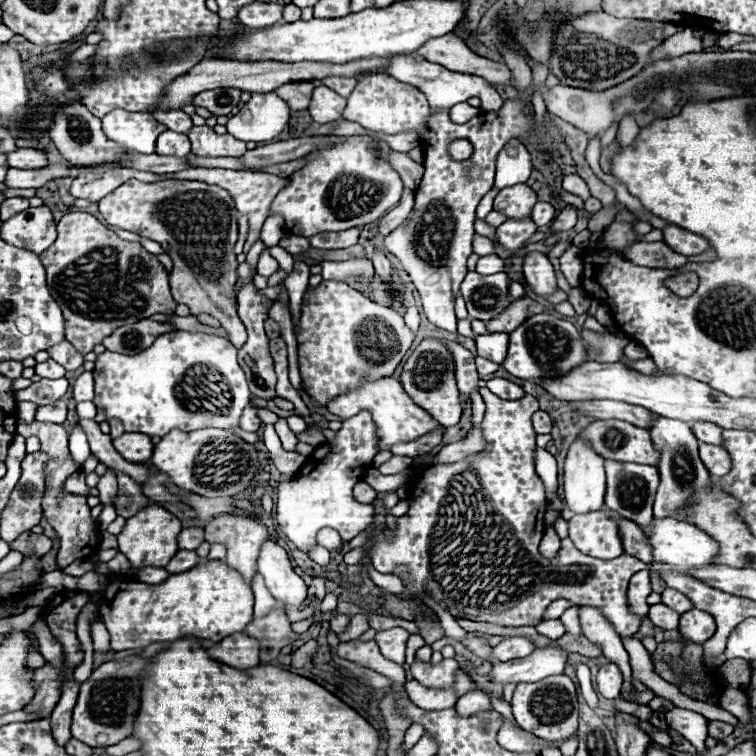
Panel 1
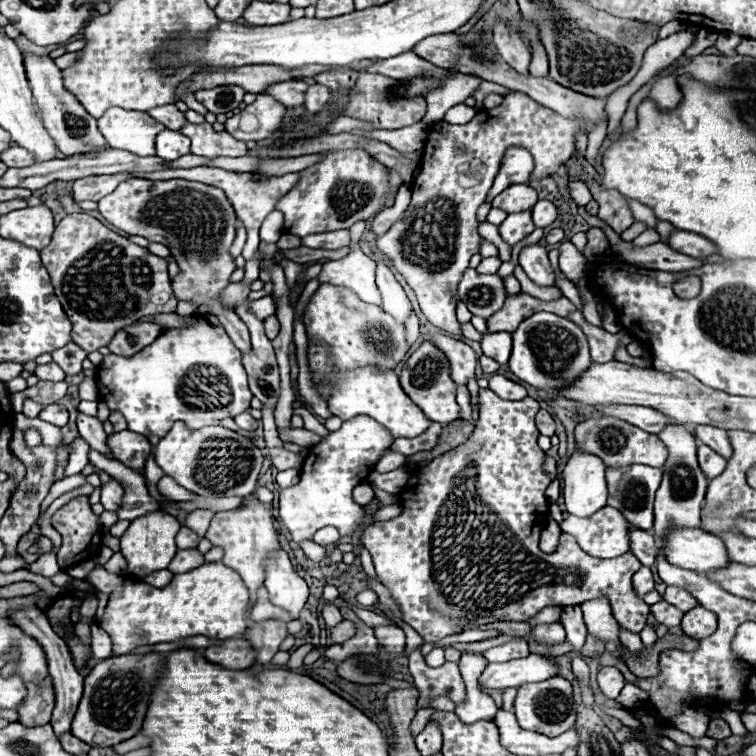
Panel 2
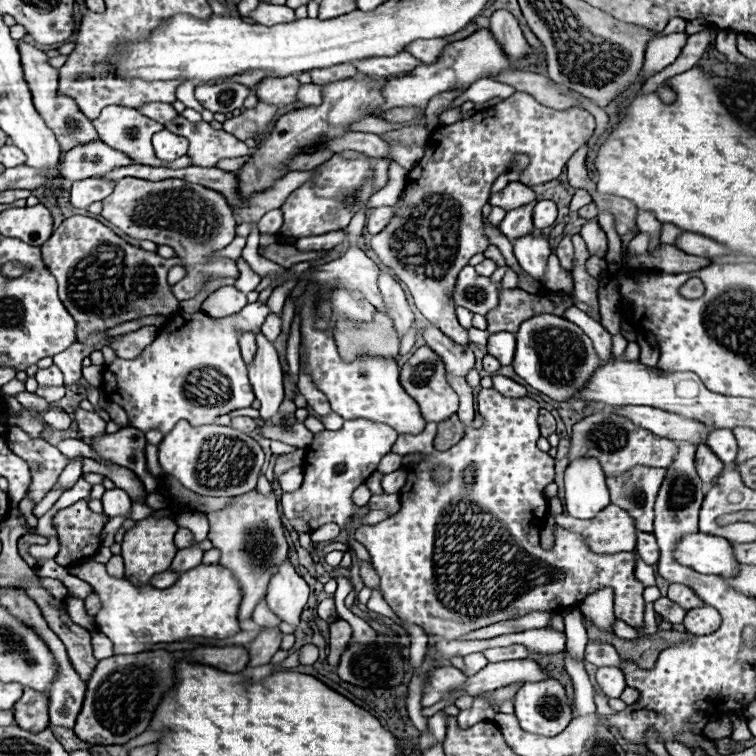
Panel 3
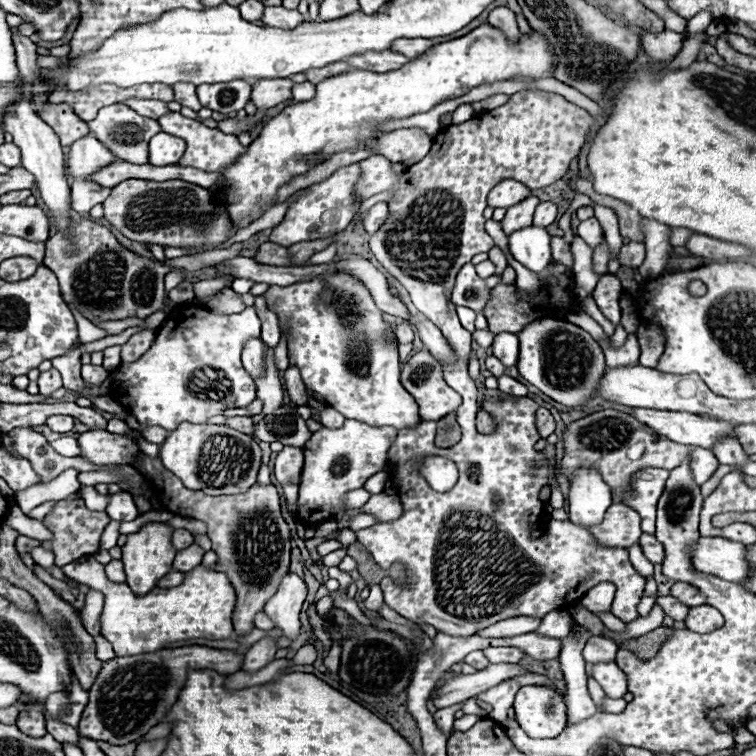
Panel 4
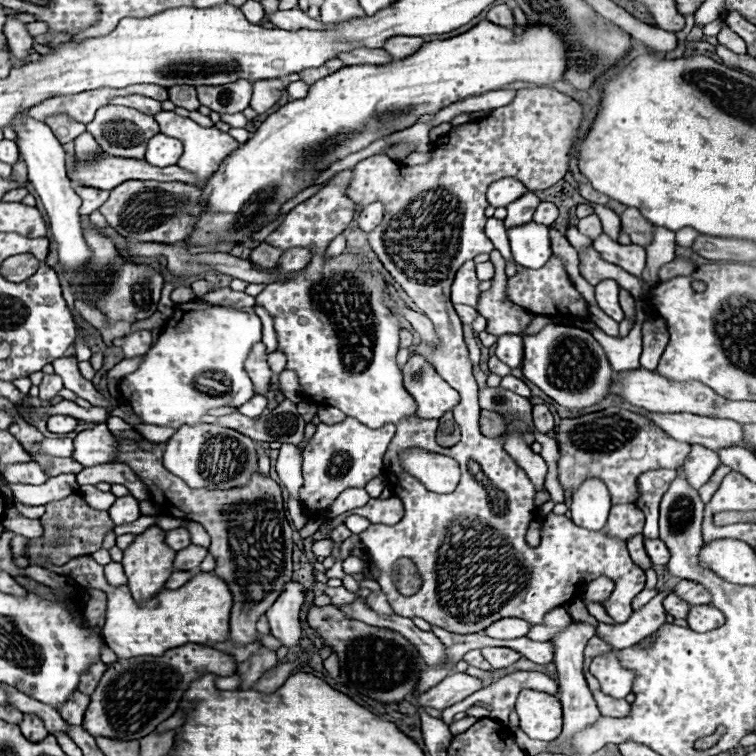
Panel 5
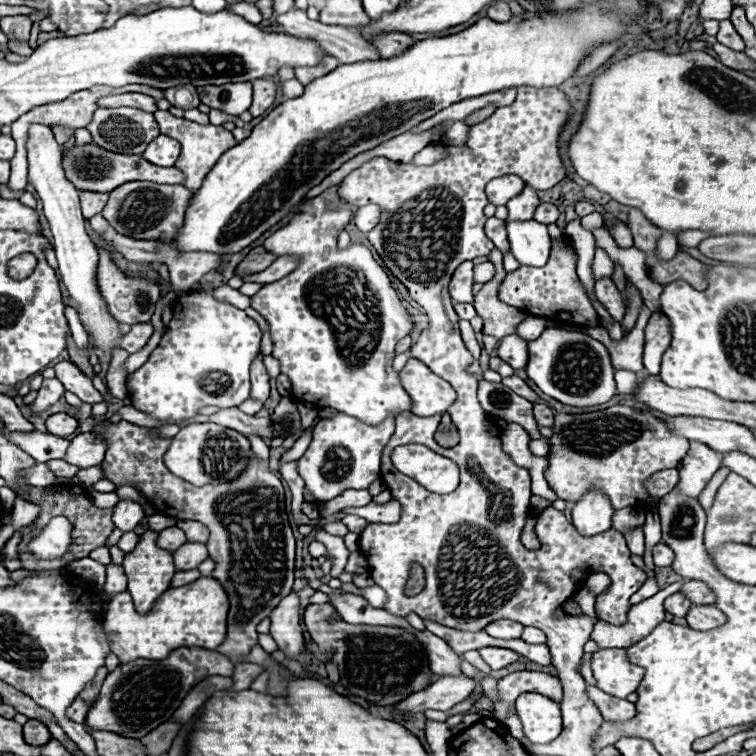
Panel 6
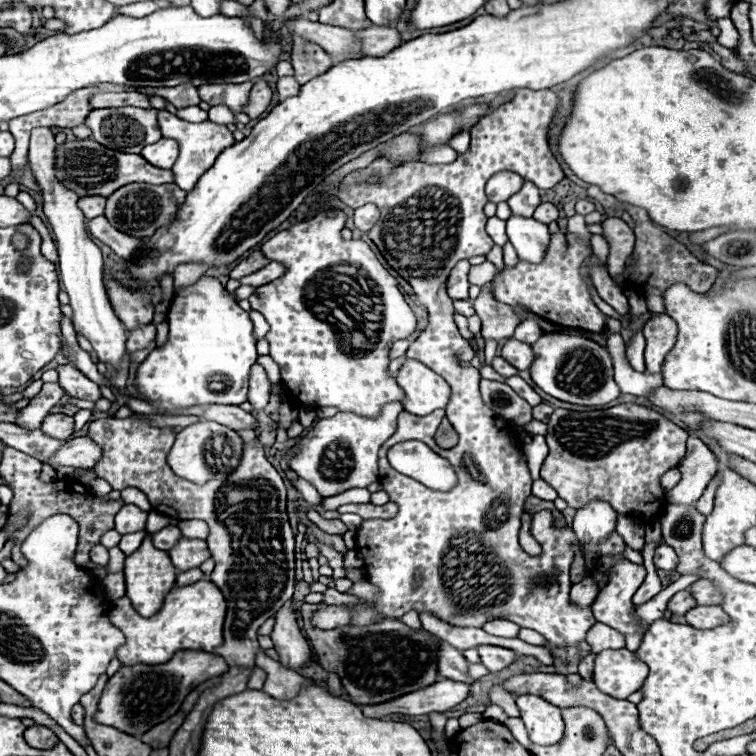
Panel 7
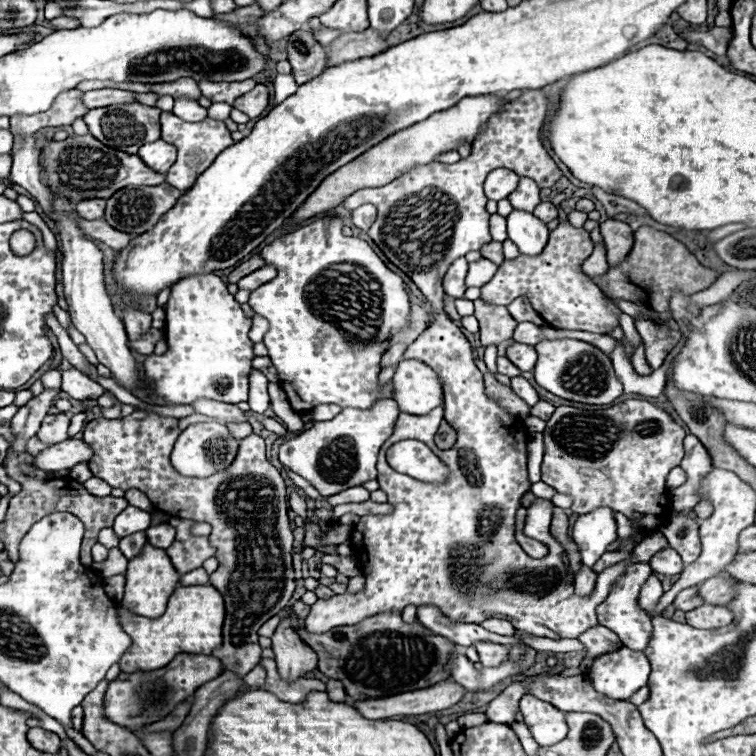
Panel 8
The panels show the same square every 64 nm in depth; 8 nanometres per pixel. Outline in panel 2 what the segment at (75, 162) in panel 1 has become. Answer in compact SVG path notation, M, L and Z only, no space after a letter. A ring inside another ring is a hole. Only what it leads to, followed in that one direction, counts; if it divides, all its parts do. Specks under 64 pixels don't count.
M28 54L24 58L24 66L26 66L26 76L28 76L30 88L34 92L36 104L42 110L44 126L64 156L88 154L88 152L98 152L102 148L108 148L108 142L104 140L104 136L98 130L96 118L92 118L72 94L68 94L68 90L64 88L62 70L48 56Z

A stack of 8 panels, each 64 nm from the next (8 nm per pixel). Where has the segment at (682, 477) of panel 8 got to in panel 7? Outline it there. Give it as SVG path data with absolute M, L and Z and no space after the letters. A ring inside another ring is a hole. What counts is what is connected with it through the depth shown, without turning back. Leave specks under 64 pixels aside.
M672 468L672 470L668 470L666 474L662 474L662 478L660 478L660 486L662 486L662 492L664 494L668 494L676 484L680 482L680 470L678 468Z

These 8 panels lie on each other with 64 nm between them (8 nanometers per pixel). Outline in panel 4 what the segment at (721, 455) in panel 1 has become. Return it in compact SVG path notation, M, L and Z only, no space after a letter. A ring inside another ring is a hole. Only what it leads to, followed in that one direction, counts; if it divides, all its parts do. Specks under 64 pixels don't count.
M698 446L698 448L692 452L692 462L690 462L690 466L692 466L692 474L694 474L696 482L698 482L698 484L704 484L704 482L718 470L720 462L718 462L716 456L712 454L712 450Z

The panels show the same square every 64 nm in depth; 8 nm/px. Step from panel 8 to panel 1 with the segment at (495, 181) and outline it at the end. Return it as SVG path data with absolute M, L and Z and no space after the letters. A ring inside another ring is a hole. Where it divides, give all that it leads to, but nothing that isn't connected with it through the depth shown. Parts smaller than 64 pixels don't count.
M526 184L506 186L498 192L494 200L494 210L502 212L508 218L530 218L530 212L536 204L536 192Z

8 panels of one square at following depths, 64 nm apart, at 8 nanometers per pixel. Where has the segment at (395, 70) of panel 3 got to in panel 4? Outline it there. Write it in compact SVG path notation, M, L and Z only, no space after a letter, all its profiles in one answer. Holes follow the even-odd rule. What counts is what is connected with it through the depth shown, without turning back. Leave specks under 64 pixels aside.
M384 52L384 54L358 54L356 58L346 58L352 68L370 70L370 72L390 72L398 70L410 62L410 58L398 52Z

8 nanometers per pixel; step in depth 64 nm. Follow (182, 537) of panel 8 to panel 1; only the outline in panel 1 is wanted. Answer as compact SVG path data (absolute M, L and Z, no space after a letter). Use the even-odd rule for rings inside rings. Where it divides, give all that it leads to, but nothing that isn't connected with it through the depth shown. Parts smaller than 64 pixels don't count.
M178 550L174 554L174 558L168 562L166 570L170 574L180 574L180 572L186 572L190 568L194 568L196 564L200 564L202 560L196 556L196 552L190 552L190 550Z

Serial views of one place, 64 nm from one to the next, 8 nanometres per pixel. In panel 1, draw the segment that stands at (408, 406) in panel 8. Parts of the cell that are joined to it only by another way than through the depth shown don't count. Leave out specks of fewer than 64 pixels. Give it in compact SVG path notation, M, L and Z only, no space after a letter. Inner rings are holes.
M424 338L414 348L414 352L406 360L406 364L402 368L402 374L400 374L400 382L402 382L404 390L410 394L410 398L420 408L430 412L444 428L456 426L460 422L460 416L462 416L462 410L464 410L464 406L460 402L460 396L458 396L454 372L456 372L454 356L446 348L446 344L442 344L438 338Z

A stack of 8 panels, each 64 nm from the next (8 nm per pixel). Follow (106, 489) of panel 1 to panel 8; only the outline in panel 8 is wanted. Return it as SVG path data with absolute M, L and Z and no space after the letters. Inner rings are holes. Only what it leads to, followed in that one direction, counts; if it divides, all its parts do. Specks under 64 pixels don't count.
M126 506L118 516L116 516L116 522L114 522L114 532L118 534L118 538L124 538L124 536L130 536L134 532L142 532L150 526L150 514L136 508L136 506Z

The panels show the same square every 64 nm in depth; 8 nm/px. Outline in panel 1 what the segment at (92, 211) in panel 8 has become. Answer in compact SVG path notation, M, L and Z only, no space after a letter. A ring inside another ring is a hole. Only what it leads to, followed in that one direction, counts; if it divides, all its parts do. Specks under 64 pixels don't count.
M114 168L102 174L80 174L74 178L70 186L70 194L74 198L84 198L90 202L98 202L118 186L122 186L126 180L136 178L144 182L156 182L167 179L166 174L156 174L152 172L132 170L132 168Z

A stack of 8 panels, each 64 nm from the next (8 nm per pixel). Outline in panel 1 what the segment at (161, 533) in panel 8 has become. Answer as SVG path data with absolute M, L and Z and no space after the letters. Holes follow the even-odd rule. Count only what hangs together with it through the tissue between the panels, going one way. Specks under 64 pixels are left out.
M192 526L192 528L182 528L178 536L178 546L180 550L196 550L204 542L204 528Z

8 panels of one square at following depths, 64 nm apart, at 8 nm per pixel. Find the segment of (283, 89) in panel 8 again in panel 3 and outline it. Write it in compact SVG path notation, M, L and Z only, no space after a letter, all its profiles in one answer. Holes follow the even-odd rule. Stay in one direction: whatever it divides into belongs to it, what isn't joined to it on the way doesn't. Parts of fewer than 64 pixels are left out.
M304 84L302 90L298 90L298 102L304 106L318 106L322 102L322 88L316 84Z

